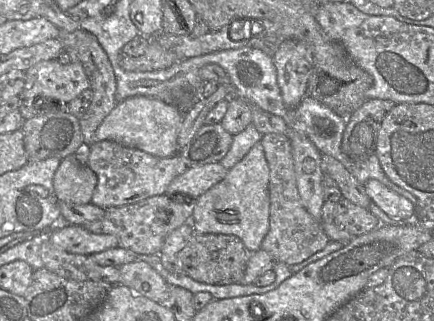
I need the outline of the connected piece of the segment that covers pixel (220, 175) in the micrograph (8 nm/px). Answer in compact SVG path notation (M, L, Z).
M220 162L205 164L197 167L188 167L186 172L176 177L167 187L165 194L167 194L173 201L173 196L182 195L190 196L191 199L197 199L200 195L205 193L211 187L220 182L228 173L228 170L223 167Z

